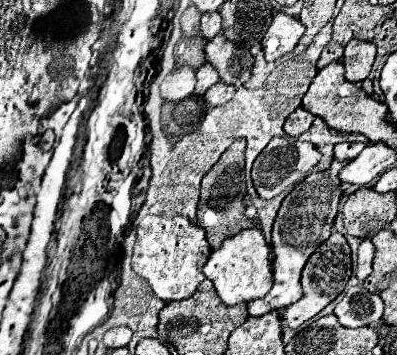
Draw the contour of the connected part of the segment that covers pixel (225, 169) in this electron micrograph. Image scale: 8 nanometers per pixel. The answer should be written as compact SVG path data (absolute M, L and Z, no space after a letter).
M236 139L222 153L220 161L202 179L202 193L198 203L198 225L206 231L206 239L212 249L218 249L224 239L254 225L244 217L244 209L246 209L244 207L244 195L246 195L244 149L246 149L246 139Z

